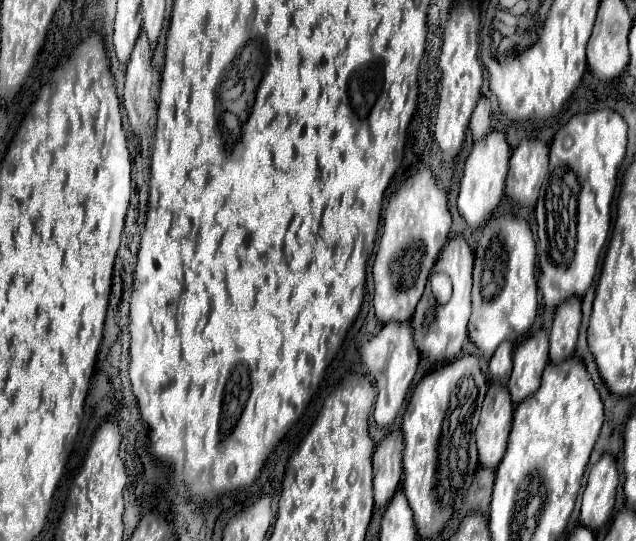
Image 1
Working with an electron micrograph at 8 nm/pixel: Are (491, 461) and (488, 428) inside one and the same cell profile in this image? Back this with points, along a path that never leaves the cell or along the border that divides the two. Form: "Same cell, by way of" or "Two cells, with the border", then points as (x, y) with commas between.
Same cell, by way of (490, 445)

